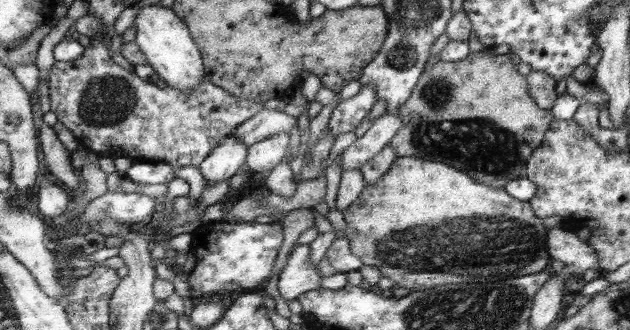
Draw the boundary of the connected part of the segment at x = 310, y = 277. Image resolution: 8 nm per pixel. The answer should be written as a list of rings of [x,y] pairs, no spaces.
[[[303,245],[290,252],[286,265],[278,274],[278,292],[286,301],[293,301],[309,290],[320,288],[320,282],[322,282],[322,278],[318,266],[312,265],[312,261],[310,261],[310,246]]]

